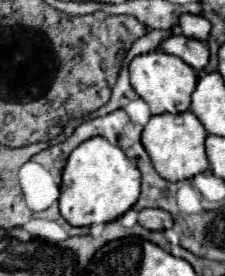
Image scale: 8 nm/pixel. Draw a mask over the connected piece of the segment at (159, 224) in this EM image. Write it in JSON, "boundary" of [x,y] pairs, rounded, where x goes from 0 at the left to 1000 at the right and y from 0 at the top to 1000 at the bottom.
{"boundary":[[[631,757],[622,786],[613,786],[613,808],[649,830],[729,837],[729,830],[764,822],[764,779],[729,757]]]}

